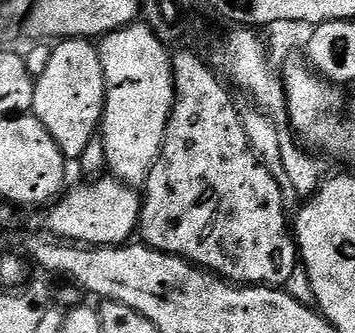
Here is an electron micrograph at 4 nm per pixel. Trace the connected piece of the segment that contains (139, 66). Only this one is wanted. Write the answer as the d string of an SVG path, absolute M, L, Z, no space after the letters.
M133 25L124 27L121 31L111 31L109 35L103 36L98 43L100 49L100 60L102 61L102 73L106 81L106 97L104 98L104 122L102 124L102 139L104 135L104 159L108 162L108 167L113 176L119 179L121 183L127 183L129 187L136 189L147 184L148 175L152 171L152 167L160 160L160 150L164 144L164 134L166 133L166 125L168 119L172 115L172 106L174 105L174 97L176 96L176 86L172 80L172 55L167 51L165 40L153 33L151 27L147 25Z

